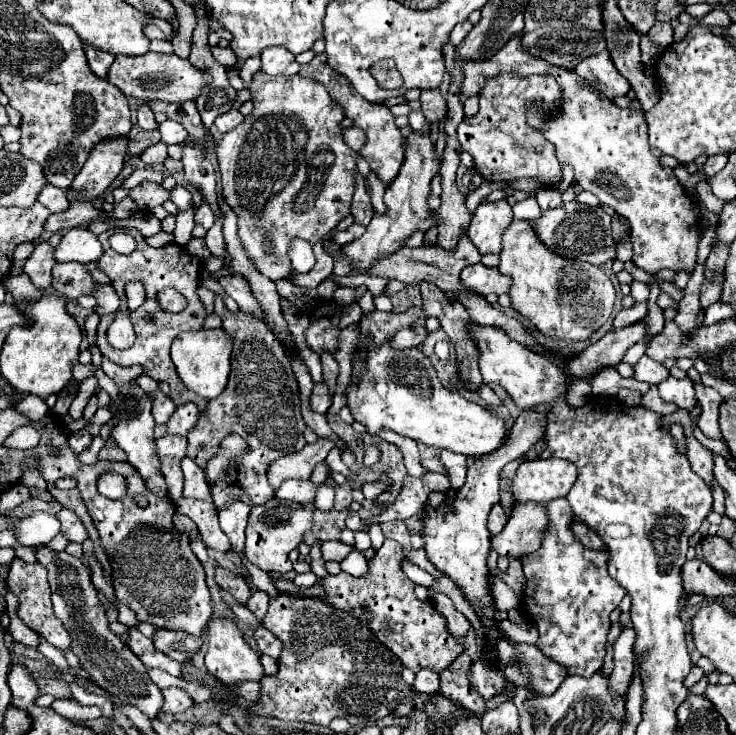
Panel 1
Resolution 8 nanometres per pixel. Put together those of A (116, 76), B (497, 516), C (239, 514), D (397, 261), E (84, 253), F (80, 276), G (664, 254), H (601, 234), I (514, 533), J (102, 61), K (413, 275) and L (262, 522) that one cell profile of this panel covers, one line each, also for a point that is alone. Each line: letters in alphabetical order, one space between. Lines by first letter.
A
B
C
D K
E
F
G
H
I
J
L

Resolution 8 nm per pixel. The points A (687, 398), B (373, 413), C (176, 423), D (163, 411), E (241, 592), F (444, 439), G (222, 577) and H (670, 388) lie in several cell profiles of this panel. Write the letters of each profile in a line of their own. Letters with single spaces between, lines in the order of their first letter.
A H
B F
C
D
E G

